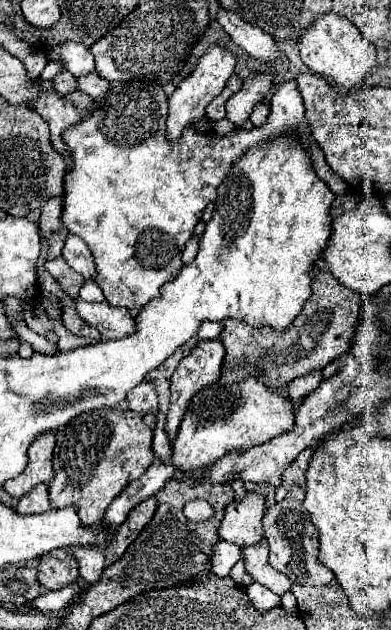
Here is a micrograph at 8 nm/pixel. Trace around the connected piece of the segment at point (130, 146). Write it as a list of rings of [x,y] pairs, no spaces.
[[[146,78],[116,84],[114,90],[104,98],[100,108],[96,108],[82,124],[68,128],[62,138],[66,146],[74,154],[74,168],[64,178],[64,212],[62,222],[68,232],[80,236],[96,262],[96,284],[102,288],[108,304],[124,306],[130,310],[132,316],[138,316],[142,306],[158,296],[158,288],[166,282],[172,282],[180,268],[182,268],[182,250],[186,242],[194,234],[194,226],[202,218],[202,210],[208,202],[216,200],[218,186],[224,182],[232,162],[236,162],[242,154],[256,148],[258,144],[264,146],[268,140],[278,136],[296,136],[306,144],[310,154],[310,162],[316,174],[328,184],[328,188],[342,196],[348,190],[348,184],[334,174],[328,166],[324,152],[314,142],[310,126],[304,118],[304,104],[296,82],[290,80],[282,84],[270,102],[270,114],[264,126],[252,128],[250,132],[234,130],[234,138],[216,136],[216,134],[198,134],[194,128],[186,128],[178,144],[168,144],[164,138],[166,134],[166,112],[168,112],[168,96],[164,86],[158,82],[146,82]]]

